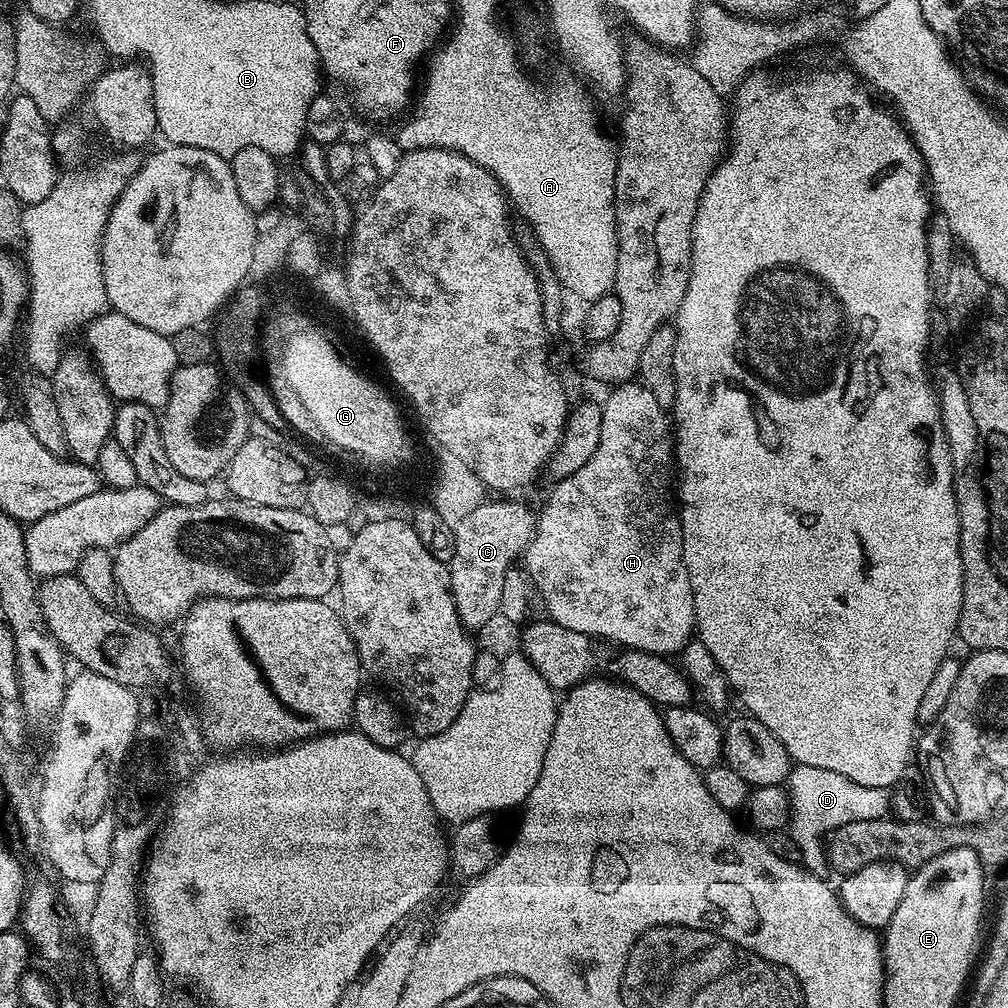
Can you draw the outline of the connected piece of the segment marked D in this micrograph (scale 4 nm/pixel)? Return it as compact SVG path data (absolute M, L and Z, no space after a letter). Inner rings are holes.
M796 764L786 781L788 806L790 809L790 835L798 849L803 867L816 876L829 871L824 853L824 842L828 833L846 822L882 820L889 815L892 798L889 789L878 786L858 786L834 770L822 770L818 766ZM804 859L804 860L803 860Z

